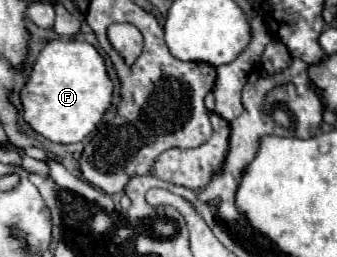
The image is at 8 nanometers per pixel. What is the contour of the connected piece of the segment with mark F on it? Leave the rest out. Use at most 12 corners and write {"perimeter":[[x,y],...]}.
{"perimeter":[[51,40],[21,90],[51,142],[85,140],[111,108],[97,48]]}

